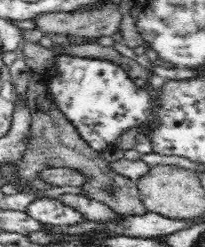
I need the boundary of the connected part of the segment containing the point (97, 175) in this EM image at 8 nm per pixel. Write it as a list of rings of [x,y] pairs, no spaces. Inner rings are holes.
[[[33,72],[33,76],[28,81],[26,96],[32,117],[26,151],[18,162],[18,176],[24,180],[33,179],[47,166],[74,168],[90,178],[82,186],[85,189],[84,196],[105,203],[119,215],[144,215],[148,210],[143,206],[140,199],[136,181],[117,175],[109,169],[108,158],[93,150],[87,145],[87,142],[81,139],[77,129],[69,123],[69,120],[65,119],[65,115],[53,103],[46,84],[39,81],[37,77],[38,72]]]

